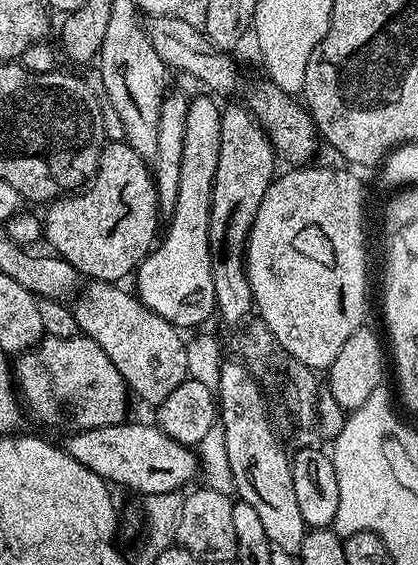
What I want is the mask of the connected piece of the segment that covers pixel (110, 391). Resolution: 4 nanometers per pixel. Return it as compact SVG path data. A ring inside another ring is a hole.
M85 336L76 338L51 338L43 337L37 346L17 355L16 358L16 382L20 387L21 397L39 414L42 418L50 418L59 410L60 413L66 414L66 418L70 422L75 422L78 430L91 430L92 428L100 428L101 426L115 426L118 422L127 421L126 414L126 394L128 398L128 387L126 381L120 376L120 372L116 368L116 364L112 364L112 360L108 360L108 356L104 356L104 348L100 348L100 344L96 344L92 339Z

